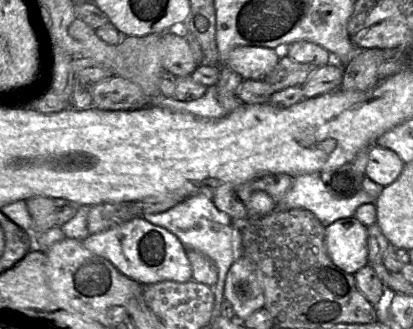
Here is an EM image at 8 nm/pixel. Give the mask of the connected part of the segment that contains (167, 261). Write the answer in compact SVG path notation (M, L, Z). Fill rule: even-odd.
M135 217L106 231L90 234L82 243L90 252L107 259L122 274L141 285L161 281L185 283L192 280L192 268L183 243L167 229L143 217Z

